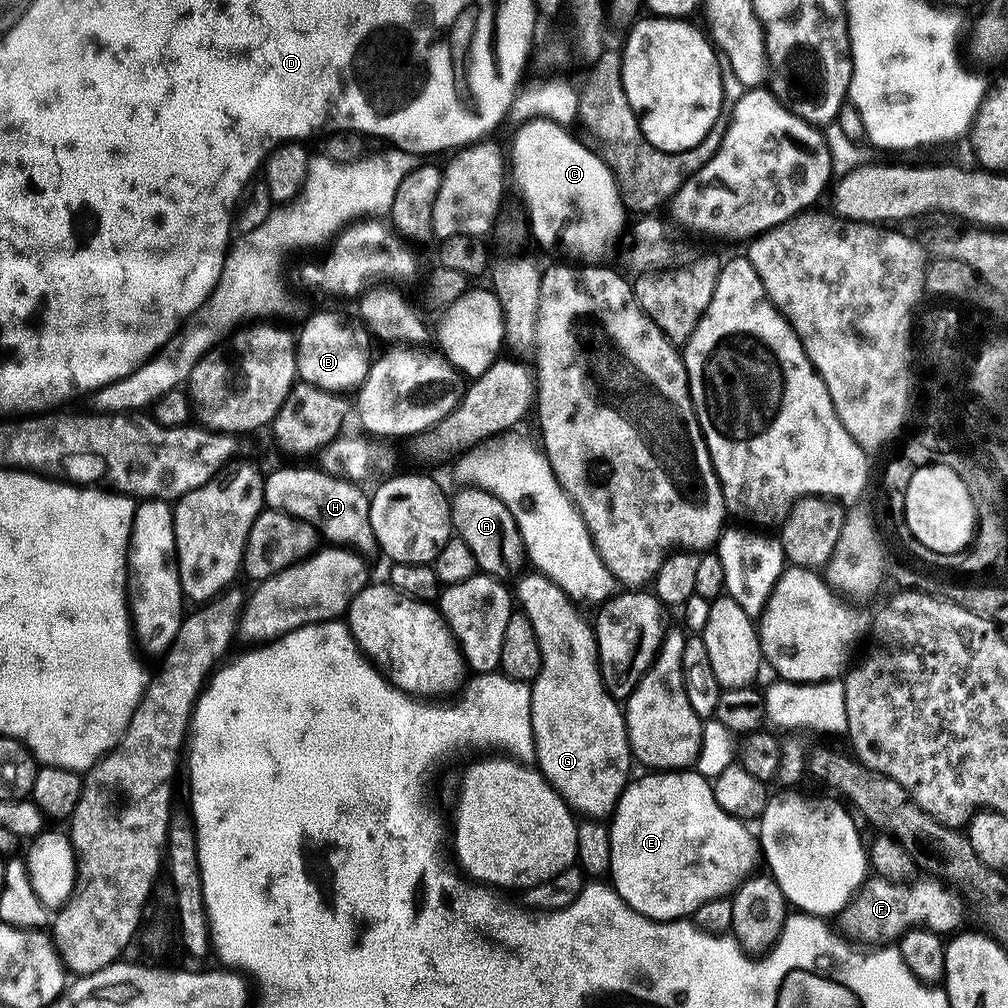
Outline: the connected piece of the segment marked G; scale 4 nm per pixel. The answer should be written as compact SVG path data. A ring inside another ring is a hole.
M543 574L528 575L519 577L520 585L514 588L514 596L524 615L530 618L540 647L540 672L530 684L532 737L536 743L535 763L548 780L548 785L567 802L573 813L584 818L611 817L616 811L620 795L630 783L632 764L634 765L621 705L608 693L600 677L593 627L584 622L576 610L577 605L553 580Z

